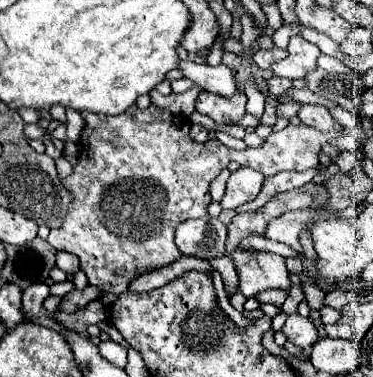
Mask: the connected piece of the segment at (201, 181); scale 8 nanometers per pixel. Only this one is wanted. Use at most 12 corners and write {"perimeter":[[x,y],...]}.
{"perimeter":[[150,104],[82,112],[72,202],[48,242],[122,294],[180,258],[236,160],[318,166],[346,130],[288,126],[260,148],[198,144]]}

